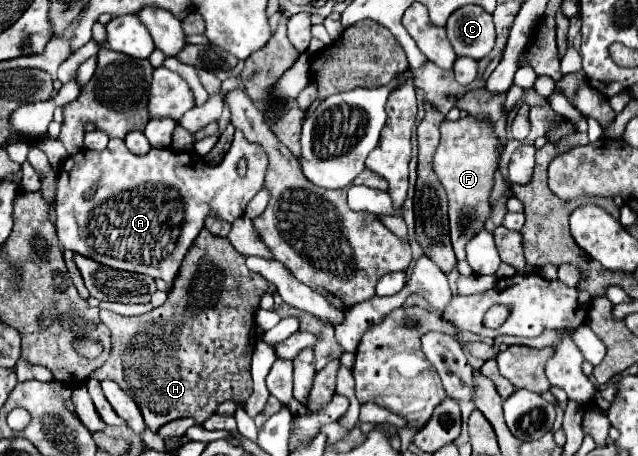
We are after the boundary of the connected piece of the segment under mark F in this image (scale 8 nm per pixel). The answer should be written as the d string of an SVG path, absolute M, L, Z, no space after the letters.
M465 116L455 122L441 122L441 142L433 154L433 172L437 174L439 182L443 184L447 198L449 198L449 228L451 228L451 242L455 248L457 260L465 260L465 246L467 242L479 234L479 230L485 226L487 218L491 216L491 190L493 190L493 174L499 170L499 138L495 134L495 126L489 118L479 116Z

